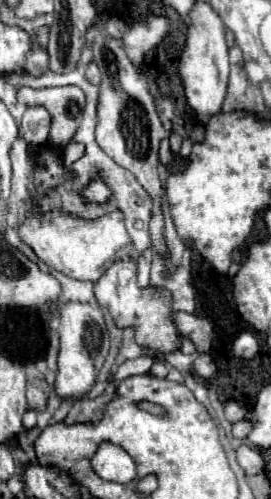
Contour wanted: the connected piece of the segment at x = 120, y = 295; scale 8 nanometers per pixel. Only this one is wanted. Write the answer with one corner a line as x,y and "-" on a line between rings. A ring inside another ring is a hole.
127,258
127,260
117,260
109,266
109,270
95,282
95,298
101,306
105,306
111,316
113,316
113,322
117,328
135,328
135,342
143,348
151,348
155,350
159,356
165,356
169,352
175,352
181,348
181,334
173,322
173,294
167,290
167,288
159,288
159,286
145,286
141,288
137,284
137,264

